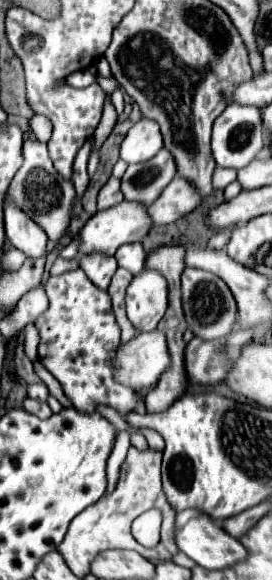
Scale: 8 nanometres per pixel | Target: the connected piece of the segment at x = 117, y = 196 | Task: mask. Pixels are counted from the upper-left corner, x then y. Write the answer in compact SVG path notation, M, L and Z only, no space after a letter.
M111 176L109 182L101 188L99 192L99 200L97 200L97 208L99 210L105 210L117 202L123 200L123 194L121 194L121 178L115 178Z

